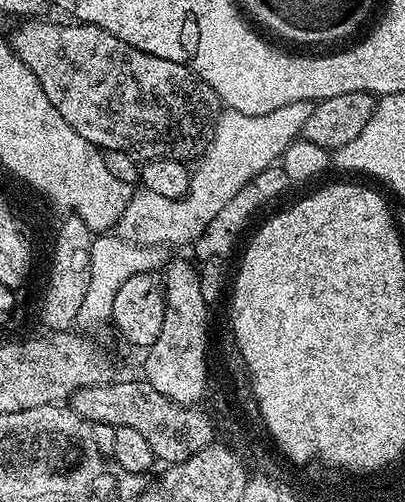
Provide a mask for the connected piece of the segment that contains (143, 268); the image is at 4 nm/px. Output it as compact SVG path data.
M100 232L92 239L90 248L90 285L86 287L86 296L82 308L78 308L76 326L81 331L90 332L95 326L107 323L112 317L114 292L130 280L130 276L156 272L169 261L169 251L162 246L139 246L128 242L116 232Z

